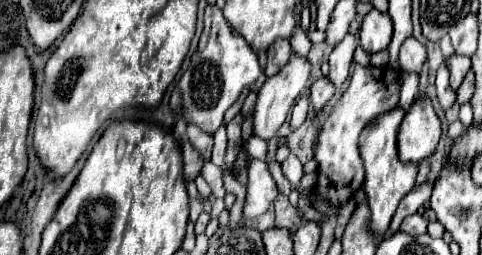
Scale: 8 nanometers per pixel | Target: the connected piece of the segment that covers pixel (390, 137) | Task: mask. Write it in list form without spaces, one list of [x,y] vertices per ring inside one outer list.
[[[400,107],[384,113],[384,115],[378,115],[372,123],[368,123],[368,127],[362,131],[362,137],[360,137],[360,151],[362,151],[362,159],[364,159],[364,167],[366,167],[364,191],[368,195],[370,209],[372,209],[370,227],[376,235],[384,235],[388,231],[390,219],[392,219],[400,199],[408,191],[412,191],[416,173],[418,173],[416,163],[402,163],[398,157],[396,139],[398,139],[398,127],[400,127],[404,115],[406,115],[406,111]]]

